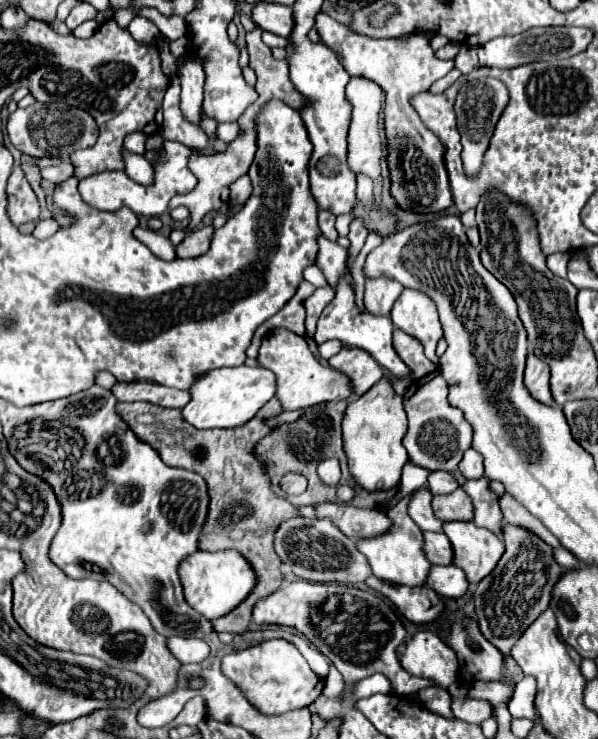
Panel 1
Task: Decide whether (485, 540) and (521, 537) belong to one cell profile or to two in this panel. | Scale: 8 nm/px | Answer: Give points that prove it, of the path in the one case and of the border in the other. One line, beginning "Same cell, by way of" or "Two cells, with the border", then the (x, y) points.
Two cells, with the border (473, 587), (491, 574), (499, 563), (501, 556), (505, 553), (505, 543), (502, 537)

